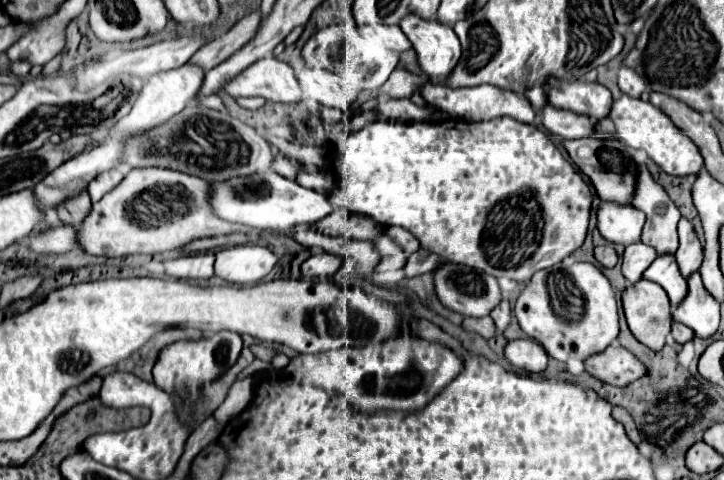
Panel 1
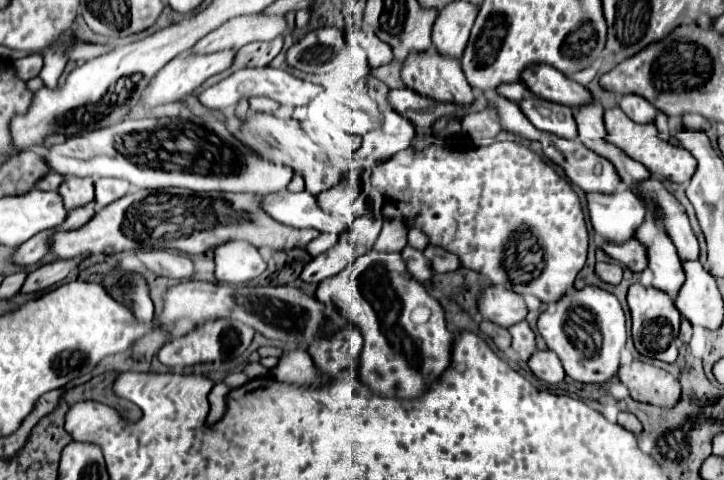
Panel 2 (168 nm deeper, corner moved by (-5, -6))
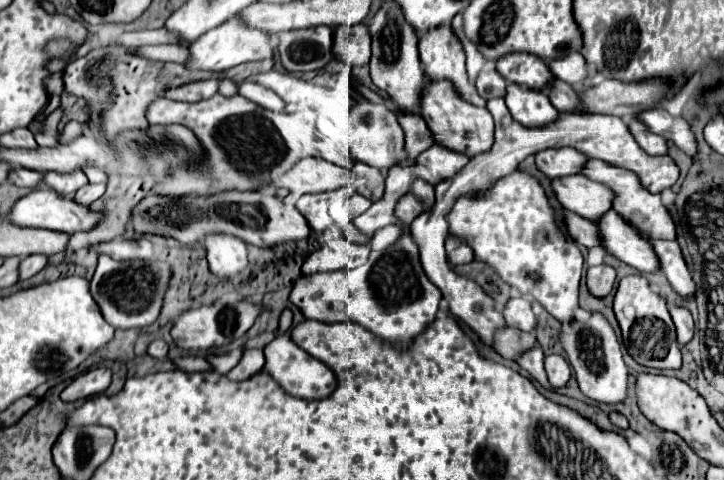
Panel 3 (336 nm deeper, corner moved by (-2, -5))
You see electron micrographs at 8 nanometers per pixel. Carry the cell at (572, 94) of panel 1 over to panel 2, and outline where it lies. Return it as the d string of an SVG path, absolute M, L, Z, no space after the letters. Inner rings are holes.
M545 63L525 67L525 71L521 71L521 81L533 95L549 99L553 103L579 107L581 103L591 101L591 93L583 85L567 79L561 75L561 71L547 67Z

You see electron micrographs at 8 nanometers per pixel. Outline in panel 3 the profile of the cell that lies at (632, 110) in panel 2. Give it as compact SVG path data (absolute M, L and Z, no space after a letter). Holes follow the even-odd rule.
M630 116L628 118L628 128L632 132L632 136L636 138L636 142L648 152L648 154L666 154L668 146L666 146L666 140L658 134L652 134L650 130L646 130L646 126L642 126L642 122L638 122L638 116Z

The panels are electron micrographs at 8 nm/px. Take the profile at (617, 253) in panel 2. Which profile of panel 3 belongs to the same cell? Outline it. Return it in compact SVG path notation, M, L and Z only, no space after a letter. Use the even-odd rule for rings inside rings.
M566 212L566 226L568 226L568 232L570 236L586 246L586 248L602 248L602 238L598 234L598 226L592 222L592 220L586 220L578 214L572 214L572 212Z

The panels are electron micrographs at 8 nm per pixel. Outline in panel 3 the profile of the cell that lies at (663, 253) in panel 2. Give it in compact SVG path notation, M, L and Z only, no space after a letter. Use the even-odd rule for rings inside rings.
M616 210L606 212L600 218L598 228L604 250L608 254L638 268L640 272L660 272L658 254L654 254L654 246L650 246L650 240L628 220L624 220Z

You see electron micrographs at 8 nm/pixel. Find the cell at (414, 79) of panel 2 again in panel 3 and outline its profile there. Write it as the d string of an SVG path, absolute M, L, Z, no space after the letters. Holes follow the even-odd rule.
M426 80L420 98L420 110L428 128L434 132L434 140L446 148L466 152L472 158L488 150L494 142L492 114L486 108L476 108L474 104L464 102L458 90L454 90L454 86L450 86L450 82L446 80L438 80L438 82Z

